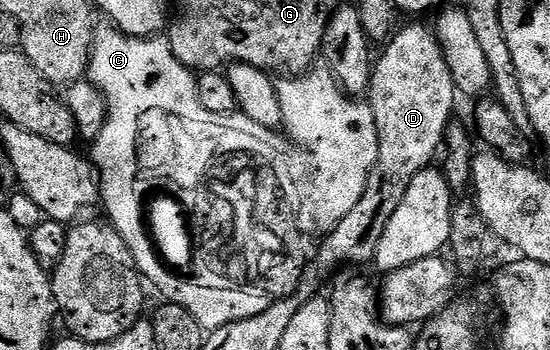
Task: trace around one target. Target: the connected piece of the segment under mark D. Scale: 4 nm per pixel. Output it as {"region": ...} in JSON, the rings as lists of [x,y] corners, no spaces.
{"region":[[[411,24],[408,28],[402,28],[400,27],[391,39],[386,41],[384,48],[387,49],[380,56],[378,53],[371,70],[369,110],[375,119],[375,139],[377,141],[375,164],[367,176],[367,185],[357,206],[354,206],[349,214],[345,214],[345,218],[341,218],[333,225],[326,233],[328,236],[324,238],[323,245],[319,248],[319,260],[327,268],[335,268],[338,264],[370,265],[374,261],[377,242],[381,238],[389,218],[393,218],[409,182],[413,182],[415,175],[434,161],[431,159],[434,158],[438,148],[440,151],[445,140],[448,123],[452,119],[451,111],[455,108],[457,89],[447,60],[443,56],[443,48],[439,45],[436,35],[432,29],[430,32],[423,24]]]}

